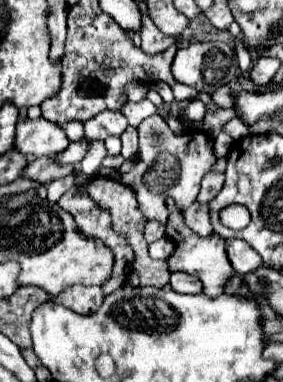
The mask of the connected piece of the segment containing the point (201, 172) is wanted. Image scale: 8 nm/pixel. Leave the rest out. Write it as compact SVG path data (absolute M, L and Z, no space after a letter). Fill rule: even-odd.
M155 114L139 124L139 144L141 150L137 160L123 162L123 166L119 168L119 176L123 184L135 190L141 214L147 220L157 220L159 224L165 224L169 218L169 208L167 208L169 198L173 198L175 206L181 210L189 208L195 202L203 176L211 170L211 166L217 160L213 154L213 140L199 130L191 134L177 134L177 136L167 134L165 120L159 114ZM153 132L159 134L157 146L151 142ZM149 172L155 172L155 182L149 180ZM165 174L167 178L161 178Z

